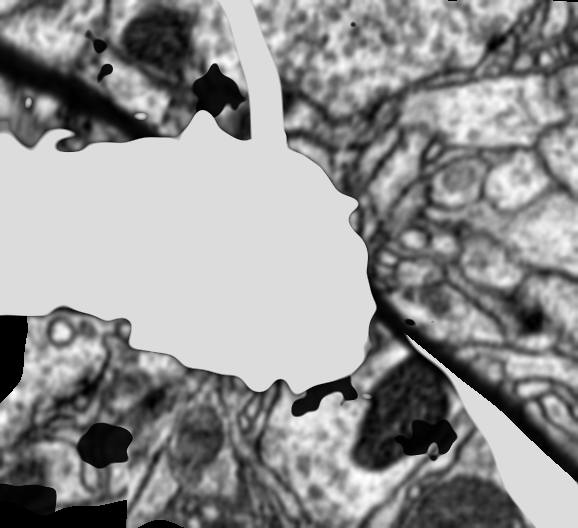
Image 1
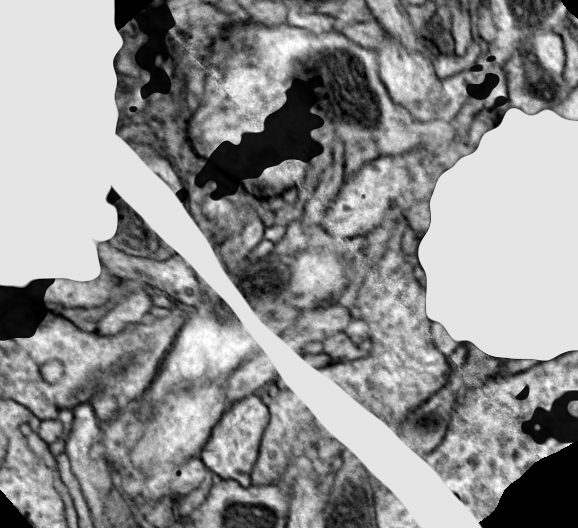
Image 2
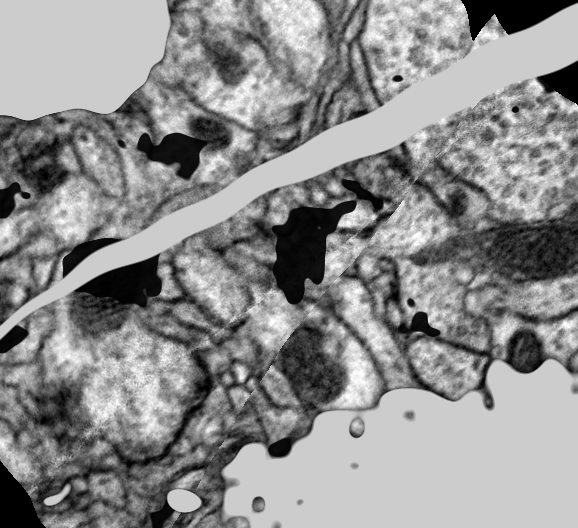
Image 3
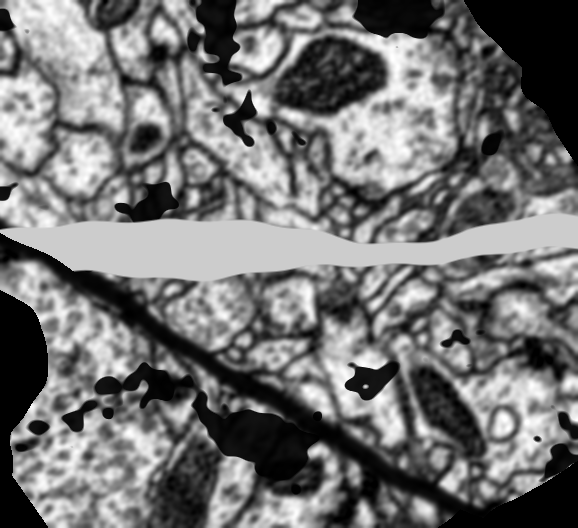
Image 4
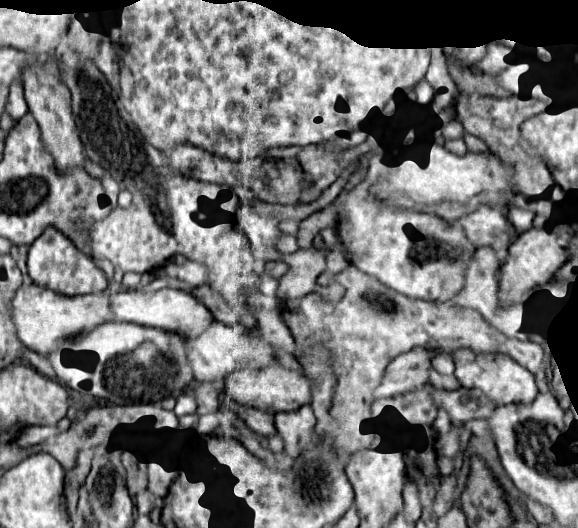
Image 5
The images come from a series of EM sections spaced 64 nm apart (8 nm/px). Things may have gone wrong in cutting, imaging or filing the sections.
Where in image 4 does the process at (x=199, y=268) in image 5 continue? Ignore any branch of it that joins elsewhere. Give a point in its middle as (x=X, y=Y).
(x=245, y=339)

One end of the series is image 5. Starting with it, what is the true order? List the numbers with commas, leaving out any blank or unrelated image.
5, 3, 2, 4, 1

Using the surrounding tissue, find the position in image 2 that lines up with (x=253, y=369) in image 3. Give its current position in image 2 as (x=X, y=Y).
(x=279, y=245)

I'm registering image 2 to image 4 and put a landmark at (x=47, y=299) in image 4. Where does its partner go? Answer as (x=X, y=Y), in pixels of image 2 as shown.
(x=570, y=376)

